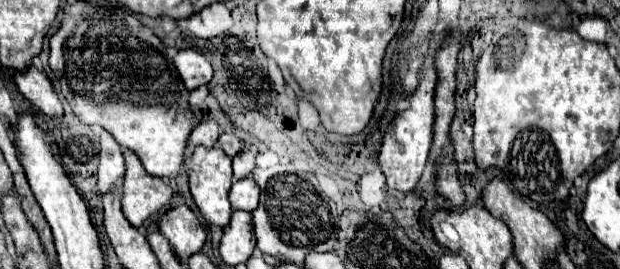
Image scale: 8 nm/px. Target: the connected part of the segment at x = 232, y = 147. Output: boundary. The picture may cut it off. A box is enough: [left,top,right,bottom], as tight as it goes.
[218,134,242,158]

